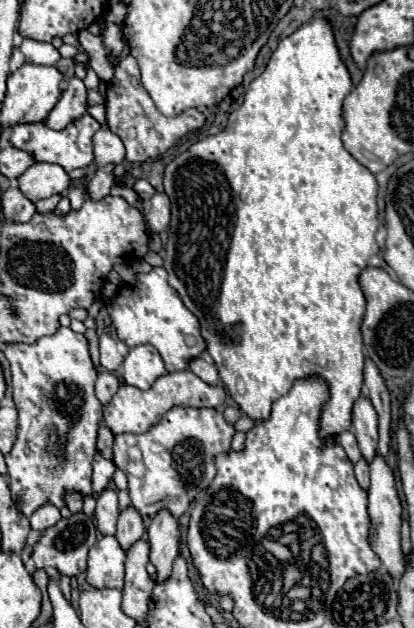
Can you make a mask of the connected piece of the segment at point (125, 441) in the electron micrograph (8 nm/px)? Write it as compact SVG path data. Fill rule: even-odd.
M174 406L162 420L144 434L118 434L114 444L114 464L126 468L128 448L136 446L142 450L144 464L148 472L140 478L128 474L128 490L132 506L142 516L154 516L160 508L168 508L176 518L180 518L190 502L194 500L194 490L204 490L216 476L214 456L230 450L234 436L234 426L228 424L220 410L216 408L182 408Z

